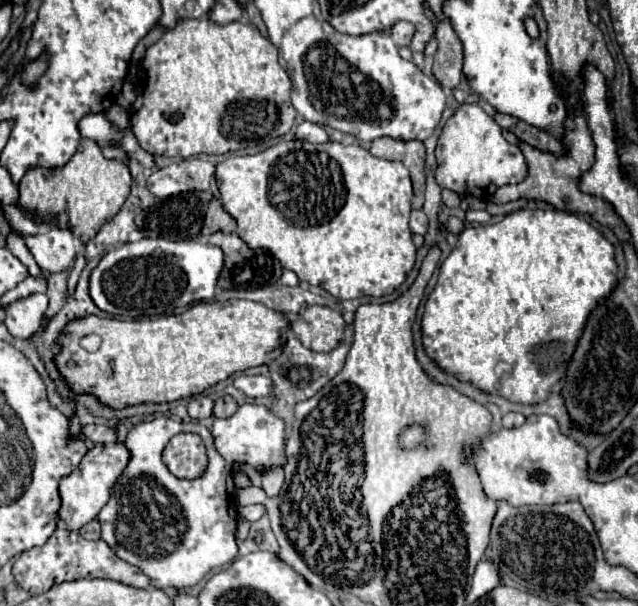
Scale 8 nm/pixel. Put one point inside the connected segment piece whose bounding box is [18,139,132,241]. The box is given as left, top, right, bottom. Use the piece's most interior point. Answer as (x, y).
(86, 191)

